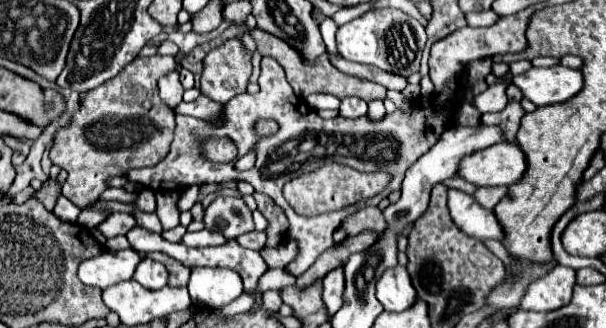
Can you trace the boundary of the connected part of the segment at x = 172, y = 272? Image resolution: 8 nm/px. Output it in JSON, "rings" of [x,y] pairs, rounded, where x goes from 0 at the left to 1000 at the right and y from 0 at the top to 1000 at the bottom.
{"rings":[[[246,768],[243,774],[249,793],[262,793],[266,805],[276,811],[279,823],[279,872],[305,872],[312,860],[312,835],[315,823],[309,811],[302,811],[295,793],[285,793],[282,780],[272,780],[269,768]]]}

